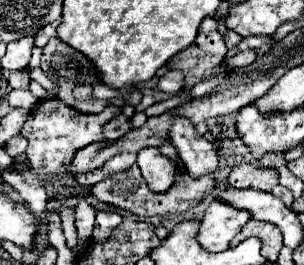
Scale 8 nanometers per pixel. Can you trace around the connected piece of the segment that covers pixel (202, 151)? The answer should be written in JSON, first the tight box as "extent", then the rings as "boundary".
{"extent":[170,116,218,178],"boundary":[[[180,116],[174,118],[170,128],[170,142],[178,148],[184,167],[192,178],[212,174],[216,170],[214,166],[218,166],[218,148],[208,138],[198,136],[190,120]]]}

